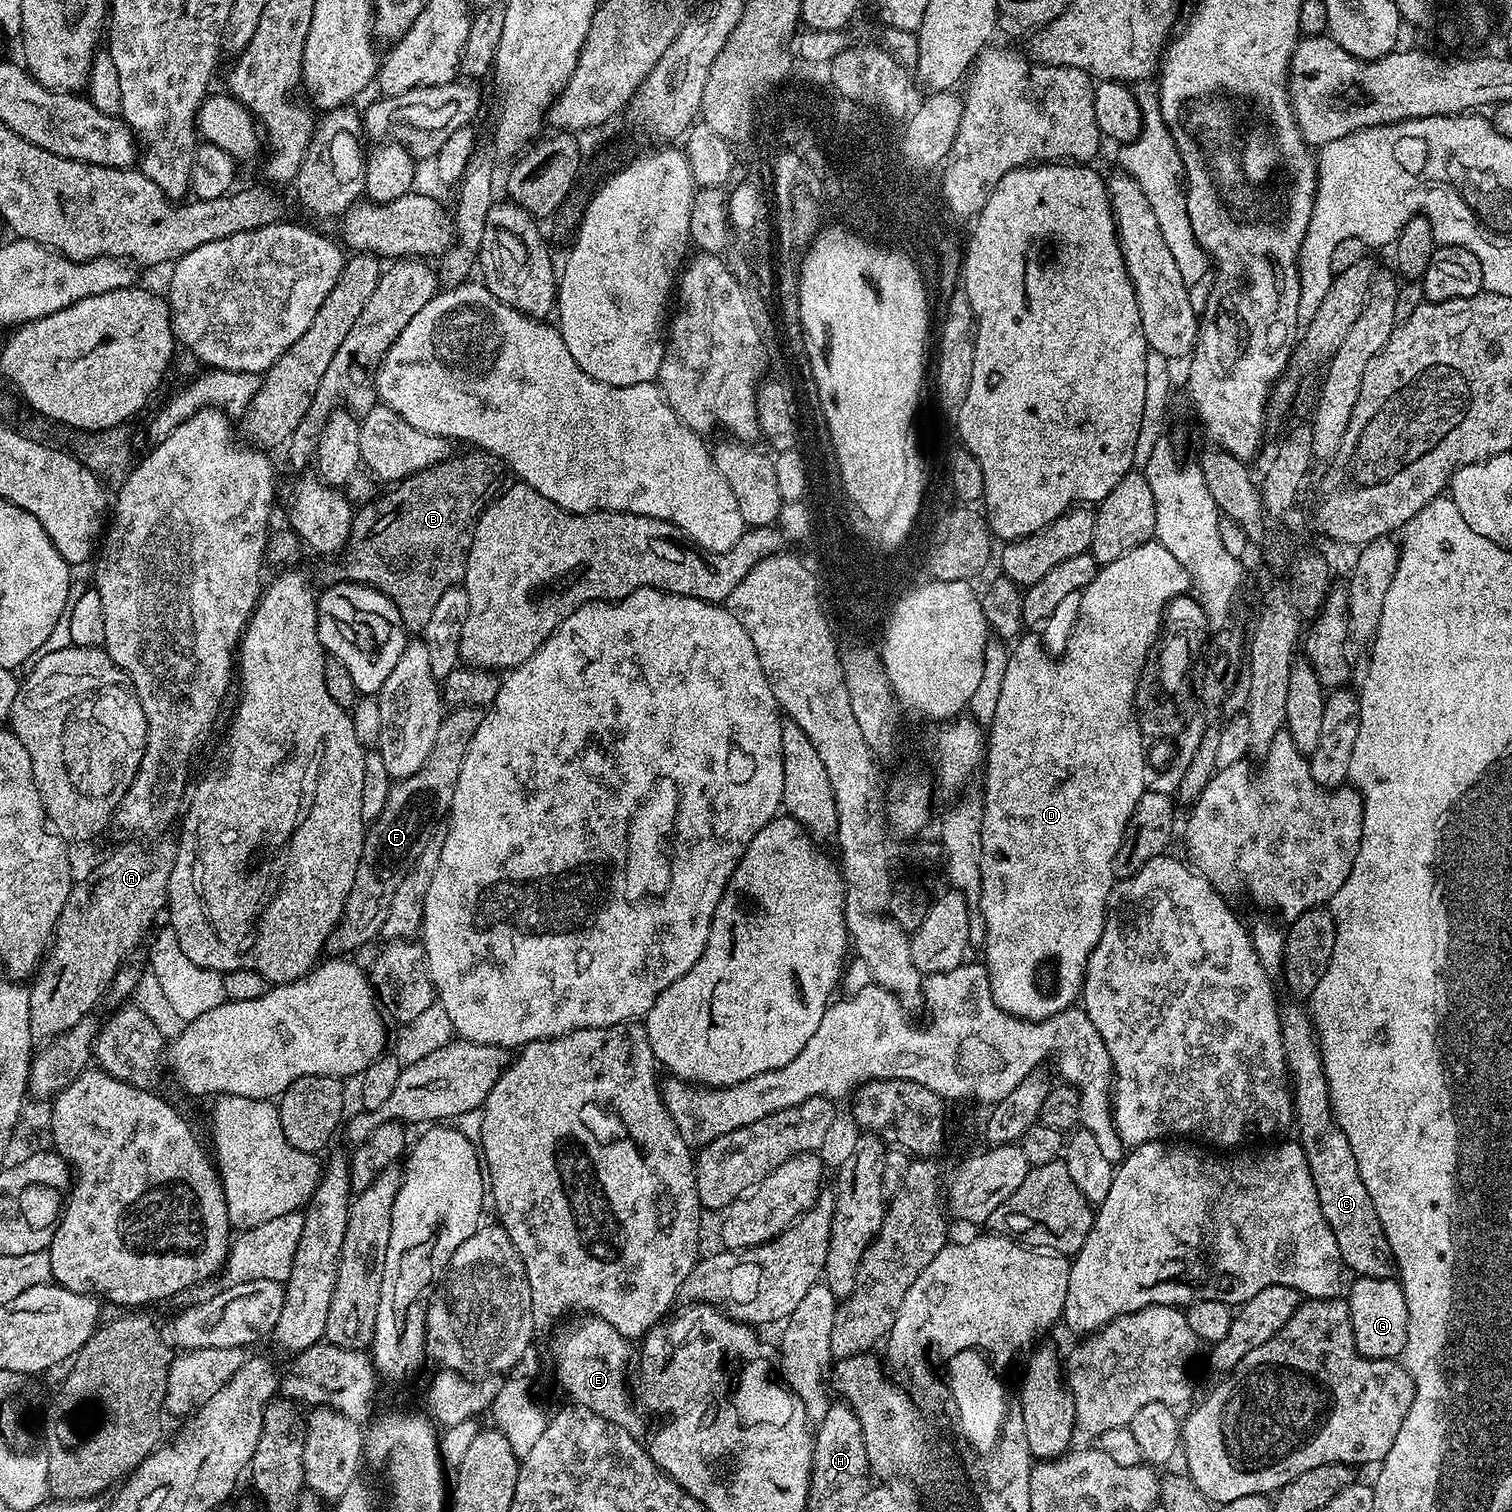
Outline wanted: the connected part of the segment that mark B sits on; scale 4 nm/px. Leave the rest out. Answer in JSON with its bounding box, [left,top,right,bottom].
[346,451,506,634]

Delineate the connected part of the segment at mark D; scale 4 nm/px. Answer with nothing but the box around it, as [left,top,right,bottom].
[978,542,1190,1020]

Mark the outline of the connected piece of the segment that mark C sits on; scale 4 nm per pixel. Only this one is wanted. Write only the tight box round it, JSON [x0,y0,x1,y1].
[1279,1002,1397,1280]

